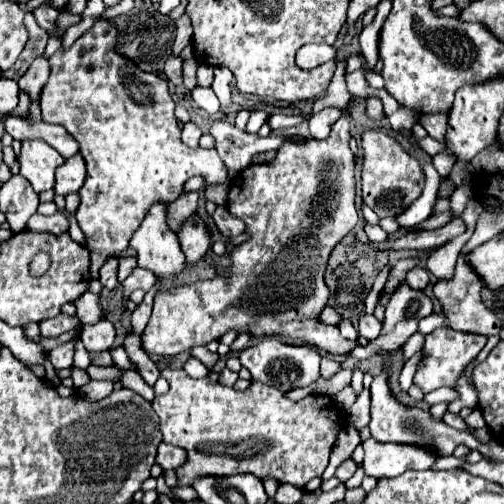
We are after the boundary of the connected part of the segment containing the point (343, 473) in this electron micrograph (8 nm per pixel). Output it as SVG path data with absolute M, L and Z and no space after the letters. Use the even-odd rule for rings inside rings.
M348 458L348 460L344 460L344 462L338 466L338 470L336 470L336 478L338 478L340 482L346 482L348 478L352 478L354 472L356 472L356 464L354 464L352 458Z

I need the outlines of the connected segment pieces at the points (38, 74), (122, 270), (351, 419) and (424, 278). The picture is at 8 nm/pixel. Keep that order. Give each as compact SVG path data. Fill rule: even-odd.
M38 56L34 60L34 64L30 66L30 70L20 78L18 86L20 86L20 90L24 90L30 96L30 100L38 102L40 100L38 96L40 96L42 88L46 86L48 76L50 76L50 64L48 64L48 60Z
M120 258L120 268L118 268L118 280L124 282L128 274L136 268L136 258Z
M364 388L358 394L358 400L354 402L354 406L346 412L346 422L348 426L354 426L356 430L368 426L370 422L370 390Z
M416 266L416 268L412 268L412 270L406 274L406 284L408 284L410 288L414 288L414 290L426 288L428 282L430 282L430 274L428 274L426 268Z

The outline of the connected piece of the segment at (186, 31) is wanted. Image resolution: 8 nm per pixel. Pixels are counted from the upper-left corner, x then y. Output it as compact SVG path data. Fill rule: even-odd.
M183 14L176 20L176 40L174 40L172 54L180 54L192 42L192 35L193 28L190 18L186 14Z

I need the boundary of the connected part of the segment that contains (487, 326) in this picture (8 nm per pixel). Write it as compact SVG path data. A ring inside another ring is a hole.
M464 256L458 258L456 264L456 274L452 280L440 280L434 284L434 296L440 300L442 304L442 312L446 316L446 324L452 330L458 332L470 332L470 334L484 334L484 336L492 336L492 334L500 334L500 320L484 306L482 298L480 298L480 290L482 290L482 282L476 274L472 274L472 268L468 268Z

